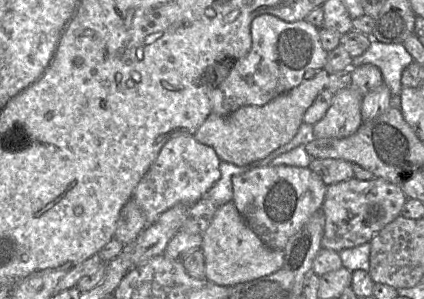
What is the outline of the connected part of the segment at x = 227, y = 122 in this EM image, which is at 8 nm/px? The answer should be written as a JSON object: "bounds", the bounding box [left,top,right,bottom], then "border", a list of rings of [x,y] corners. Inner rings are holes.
{"bounds":[194,68,329,166],"border":[[[325,68],[309,70],[298,86],[263,106],[243,106],[227,116],[210,113],[194,137],[198,142],[212,147],[223,162],[244,166],[263,159],[292,140],[303,123],[306,110],[317,95],[327,88],[328,78],[329,73]]]}

